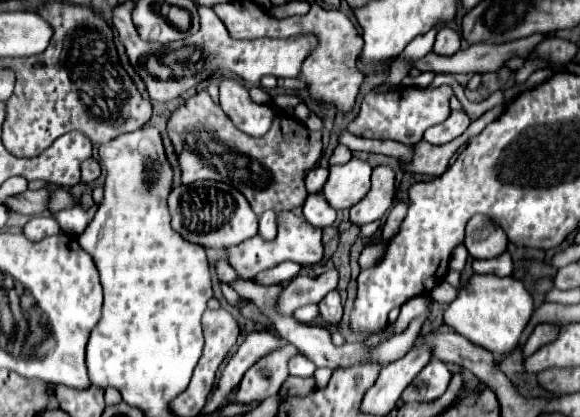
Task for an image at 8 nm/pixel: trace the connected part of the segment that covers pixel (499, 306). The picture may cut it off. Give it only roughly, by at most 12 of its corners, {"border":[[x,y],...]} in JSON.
{"border":[[473,274],[443,322],[493,354],[517,346],[533,298]]}

